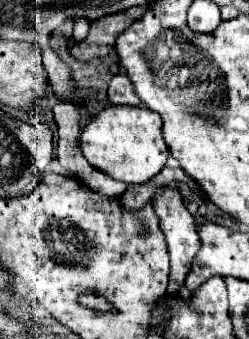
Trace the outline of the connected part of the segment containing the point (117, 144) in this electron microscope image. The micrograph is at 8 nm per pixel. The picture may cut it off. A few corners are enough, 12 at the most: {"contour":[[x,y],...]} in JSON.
{"contour":[[109,105],[79,135],[85,159],[123,183],[167,163],[161,117]]}

